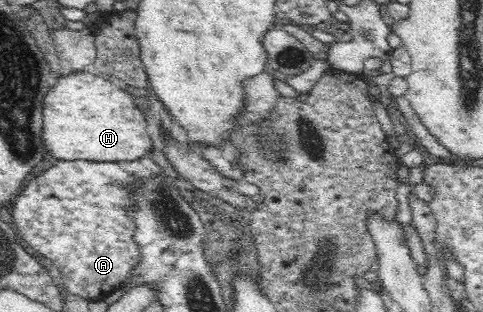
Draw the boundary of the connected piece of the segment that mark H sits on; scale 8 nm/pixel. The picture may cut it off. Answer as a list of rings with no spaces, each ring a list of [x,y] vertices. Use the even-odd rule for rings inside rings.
[[[75,71],[61,76],[44,98],[44,144],[58,160],[124,162],[149,156],[152,139],[146,131],[146,117],[133,95],[108,76]]]

